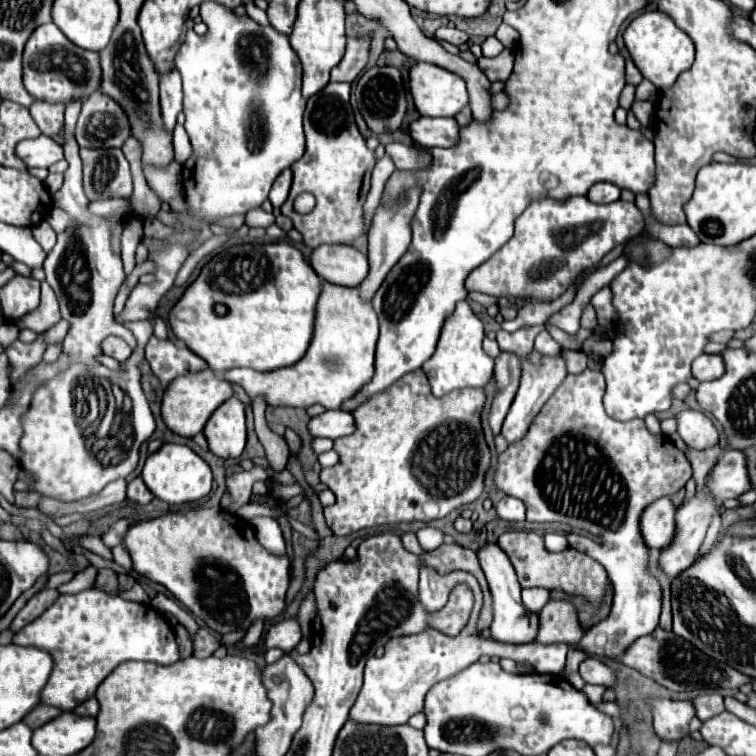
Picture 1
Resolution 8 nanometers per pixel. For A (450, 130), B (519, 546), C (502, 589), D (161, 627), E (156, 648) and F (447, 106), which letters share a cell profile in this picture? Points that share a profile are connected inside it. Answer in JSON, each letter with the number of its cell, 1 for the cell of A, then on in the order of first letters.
{"A":1,"B":2,"C":3,"D":4,"E":4,"F":5}

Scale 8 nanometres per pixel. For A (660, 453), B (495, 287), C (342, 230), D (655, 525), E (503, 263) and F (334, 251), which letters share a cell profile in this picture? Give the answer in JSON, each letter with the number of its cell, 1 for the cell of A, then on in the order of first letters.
{"A":1,"B":2,"C":3,"D":4,"E":2,"F":5}

